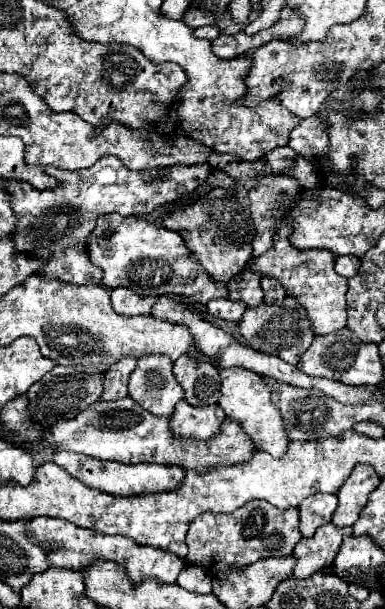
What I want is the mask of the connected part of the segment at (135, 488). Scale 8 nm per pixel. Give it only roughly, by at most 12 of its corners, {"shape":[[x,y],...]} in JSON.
{"shape":[[75,452],[51,458],[73,478],[117,496],[167,492],[181,466],[103,462]]}

